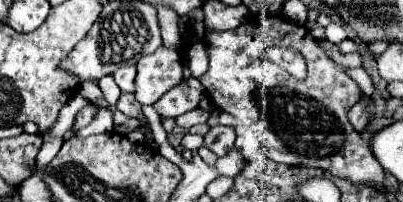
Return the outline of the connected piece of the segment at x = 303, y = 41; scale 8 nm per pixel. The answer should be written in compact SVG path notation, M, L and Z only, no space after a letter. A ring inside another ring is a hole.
M259 17L253 21L231 31L205 33L209 69L199 81L215 107L241 121L245 121L245 109L249 109L247 121L263 121L269 133L265 135L263 149L277 163L319 167L353 183L383 185L385 173L367 147L369 135L353 131L347 119L349 107L359 101L361 89L345 75L345 67L327 57L307 27L283 21L283 17ZM273 45L301 51L307 61L307 77L299 81L279 65L265 61L263 51Z

